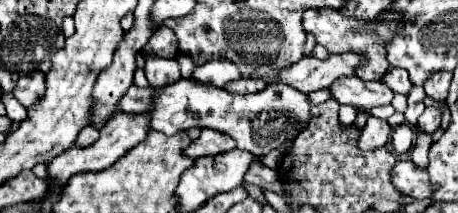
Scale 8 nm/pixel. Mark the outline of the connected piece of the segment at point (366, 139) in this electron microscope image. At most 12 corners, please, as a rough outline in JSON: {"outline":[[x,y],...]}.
{"outline":[[370,116],[358,138],[360,150],[386,146],[392,128]]}

